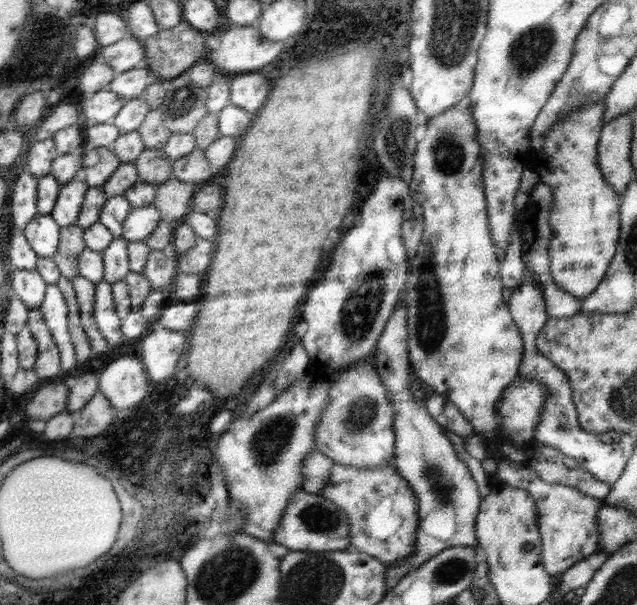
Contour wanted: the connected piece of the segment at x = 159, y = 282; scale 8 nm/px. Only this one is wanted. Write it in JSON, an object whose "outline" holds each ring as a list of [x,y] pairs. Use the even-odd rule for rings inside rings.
{"outline":[[[151,250],[142,271],[151,283],[151,289],[162,291],[170,291],[177,272],[176,258],[166,257],[163,250]]]}

